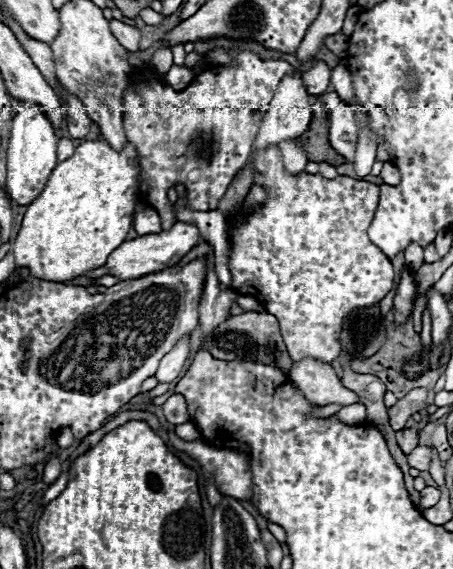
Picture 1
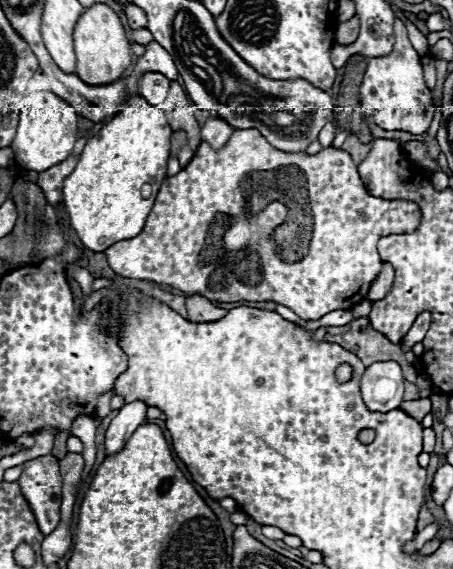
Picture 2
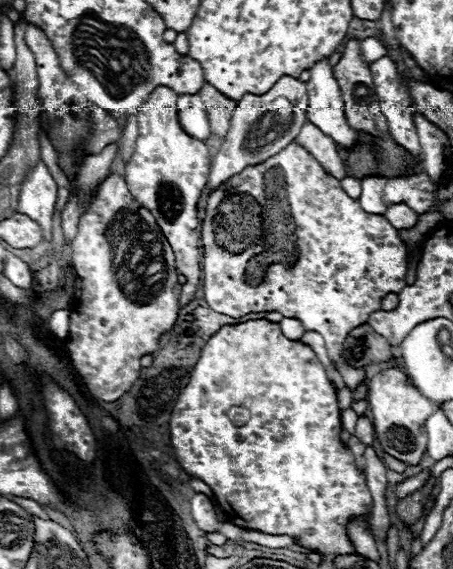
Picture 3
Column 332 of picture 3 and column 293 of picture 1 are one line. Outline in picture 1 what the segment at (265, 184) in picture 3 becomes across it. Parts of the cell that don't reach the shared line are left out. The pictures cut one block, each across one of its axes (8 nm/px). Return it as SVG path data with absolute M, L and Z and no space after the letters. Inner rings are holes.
M266 148L254 162L258 172L256 184L268 188L266 202L252 210L252 214L244 214L242 210L236 216L230 216L230 274L232 274L232 288L238 294L254 296L266 308L266 312L274 314L280 322L282 338L288 346L288 352L294 362L304 358L314 358L320 362L334 362L340 354L338 334L344 322L344 316L352 308L362 308L364 304L378 304L390 290L394 282L394 270L370 240L368 240L368 226L374 218L378 206L380 188L372 182L338 176L336 180L326 180L320 174L296 174L290 176L282 168L282 154L278 148Z

